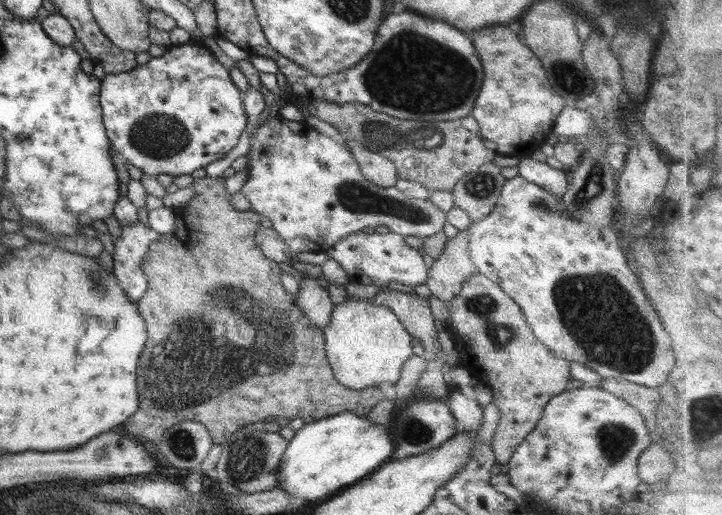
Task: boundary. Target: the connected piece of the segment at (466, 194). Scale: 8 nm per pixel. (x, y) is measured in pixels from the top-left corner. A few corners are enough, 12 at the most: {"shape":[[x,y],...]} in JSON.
{"shape":[[489,162],[451,193],[473,222],[494,211],[506,178]]}

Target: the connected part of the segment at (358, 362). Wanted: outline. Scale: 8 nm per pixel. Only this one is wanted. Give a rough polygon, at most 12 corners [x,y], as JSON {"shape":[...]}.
{"shape":[[334,305],[323,332],[352,390],[394,384],[414,338],[387,306]]}

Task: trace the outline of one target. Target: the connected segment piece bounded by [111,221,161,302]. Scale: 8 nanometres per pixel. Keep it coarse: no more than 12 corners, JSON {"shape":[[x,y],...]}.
{"shape":[[139,221],[113,240],[113,273],[132,302],[145,295],[141,264],[160,239]]}

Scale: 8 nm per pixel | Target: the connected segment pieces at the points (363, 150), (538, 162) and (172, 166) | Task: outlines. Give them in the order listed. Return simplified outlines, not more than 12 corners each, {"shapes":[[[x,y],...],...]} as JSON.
{"shapes":[[[345,138],[366,180],[395,186],[396,166],[389,158]],[[539,155],[523,157],[519,175],[562,197],[565,169],[550,167]],[[204,44],[106,74],[110,144],[143,174],[206,168],[248,124]]]}

